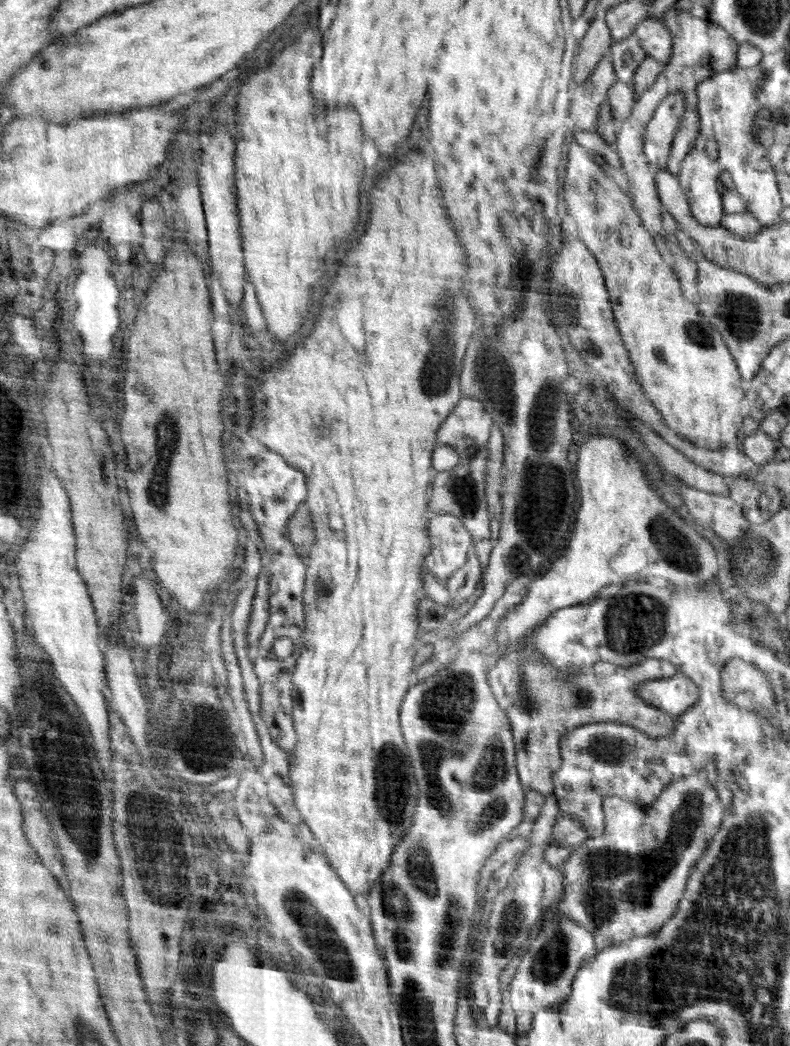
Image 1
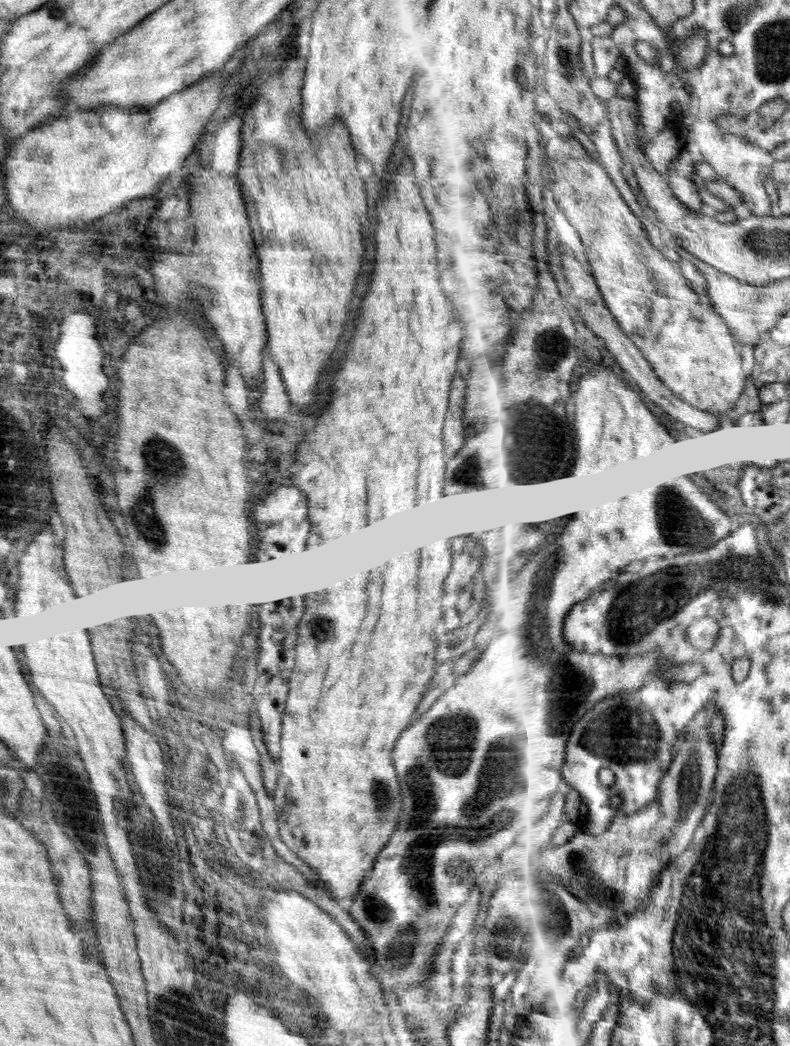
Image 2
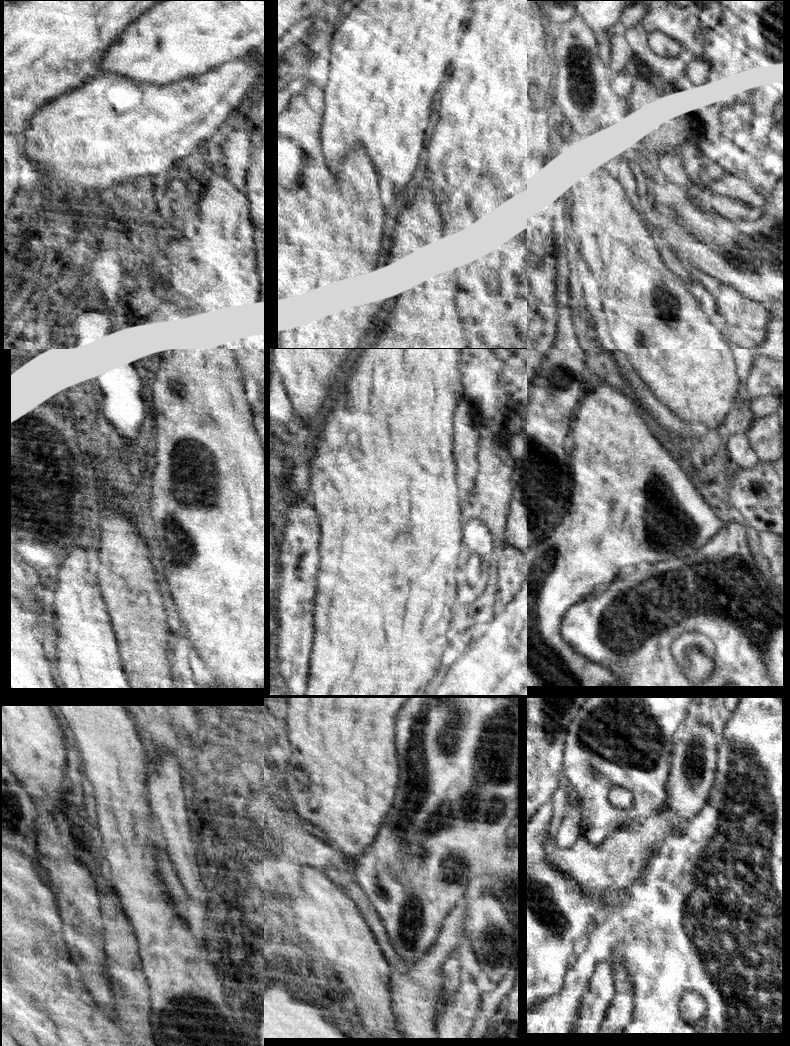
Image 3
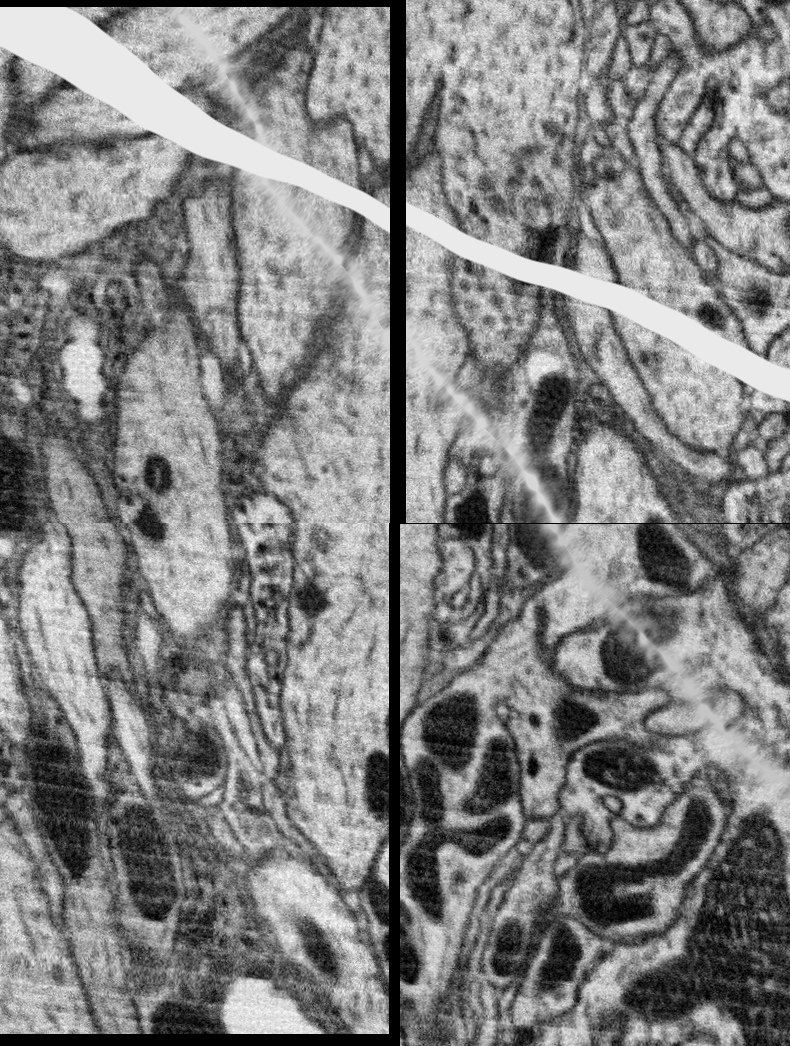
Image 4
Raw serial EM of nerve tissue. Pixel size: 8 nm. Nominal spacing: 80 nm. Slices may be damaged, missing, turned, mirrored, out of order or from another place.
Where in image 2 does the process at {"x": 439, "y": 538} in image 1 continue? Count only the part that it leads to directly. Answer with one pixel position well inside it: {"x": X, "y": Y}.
{"x": 468, "y": 558}

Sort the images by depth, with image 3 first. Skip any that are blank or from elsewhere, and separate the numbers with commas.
3, 2, 4, 1

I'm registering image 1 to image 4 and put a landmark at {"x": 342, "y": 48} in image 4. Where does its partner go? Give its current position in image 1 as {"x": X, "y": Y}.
{"x": 350, "y": 52}

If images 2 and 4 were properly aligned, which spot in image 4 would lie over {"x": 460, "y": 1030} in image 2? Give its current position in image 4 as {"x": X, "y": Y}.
{"x": 462, "y": 1045}

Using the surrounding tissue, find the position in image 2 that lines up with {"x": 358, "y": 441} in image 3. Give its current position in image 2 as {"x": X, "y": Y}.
{"x": 357, "y": 439}

